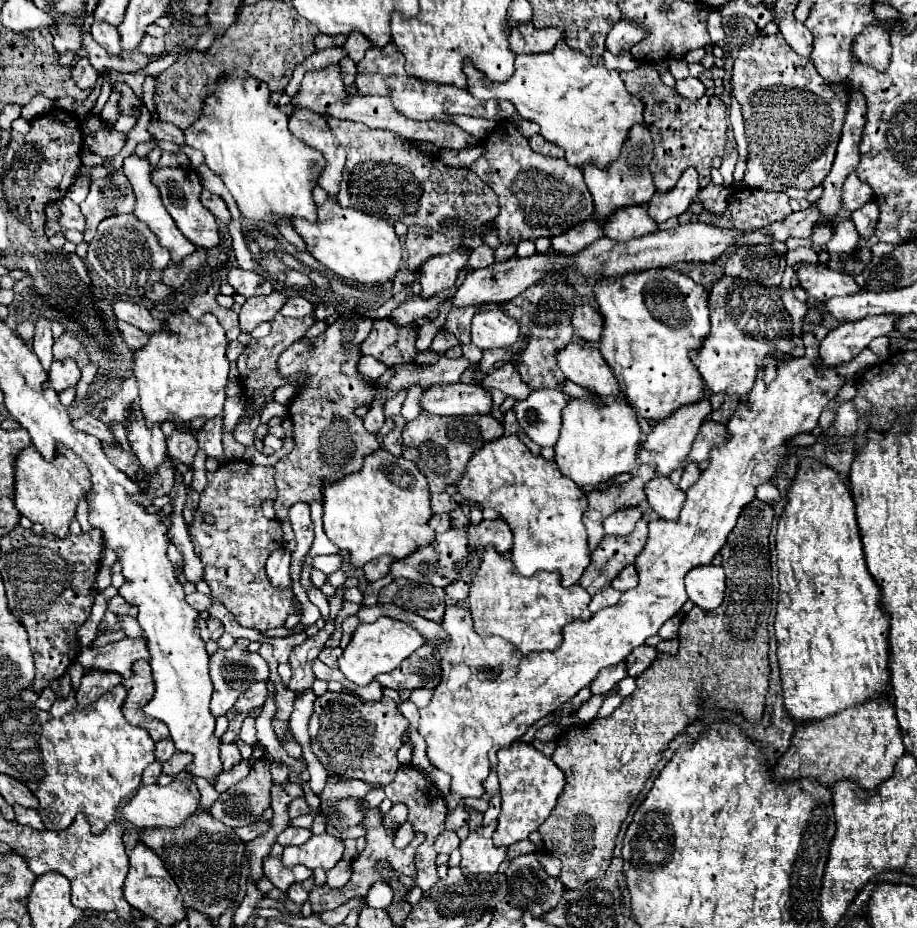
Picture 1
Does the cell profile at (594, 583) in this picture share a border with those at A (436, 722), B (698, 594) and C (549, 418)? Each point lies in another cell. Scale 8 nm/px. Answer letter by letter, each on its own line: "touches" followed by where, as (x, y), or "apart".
A: touches (645, 544)
B: apart
C: apart

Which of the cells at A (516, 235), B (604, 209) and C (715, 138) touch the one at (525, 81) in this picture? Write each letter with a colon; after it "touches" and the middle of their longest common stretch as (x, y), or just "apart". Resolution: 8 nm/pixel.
A: touches (572, 163)
B: touches (619, 150)
C: touches (633, 95)

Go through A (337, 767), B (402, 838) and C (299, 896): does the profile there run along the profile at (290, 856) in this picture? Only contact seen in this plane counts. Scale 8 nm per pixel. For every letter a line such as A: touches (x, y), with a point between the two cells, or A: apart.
A: apart
B: apart
C: apart

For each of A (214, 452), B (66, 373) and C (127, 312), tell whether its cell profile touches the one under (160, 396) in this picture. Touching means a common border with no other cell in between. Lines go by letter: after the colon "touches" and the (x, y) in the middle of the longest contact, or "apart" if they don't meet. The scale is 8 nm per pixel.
A: touches (215, 415)
B: apart
C: touches (159, 331)

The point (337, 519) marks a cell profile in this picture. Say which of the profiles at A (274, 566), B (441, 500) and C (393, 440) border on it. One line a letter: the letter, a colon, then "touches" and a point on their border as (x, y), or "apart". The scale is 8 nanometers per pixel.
A: apart
B: touches (430, 505)
C: touches (390, 452)

